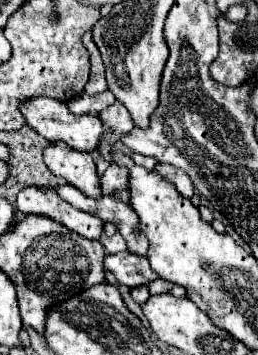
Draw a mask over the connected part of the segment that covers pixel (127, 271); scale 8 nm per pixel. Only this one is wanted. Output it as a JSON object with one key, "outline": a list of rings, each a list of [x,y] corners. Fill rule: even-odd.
{"outline":[[[128,251],[106,255],[104,267],[118,279],[120,285],[126,285],[126,287],[140,287],[140,285],[146,285],[150,279],[158,279],[158,275],[152,271],[146,257],[140,257]]]}

